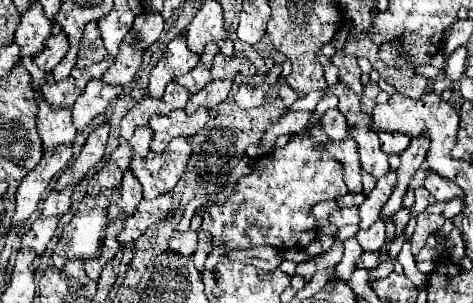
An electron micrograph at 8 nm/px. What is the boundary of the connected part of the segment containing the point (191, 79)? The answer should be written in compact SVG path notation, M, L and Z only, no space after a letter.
M212 45L206 47L206 51L202 53L200 57L200 63L186 75L180 75L174 79L174 83L178 85L184 85L192 95L202 91L210 81L212 81L212 75L210 75L210 67L212 67L212 59L216 55L216 49Z

